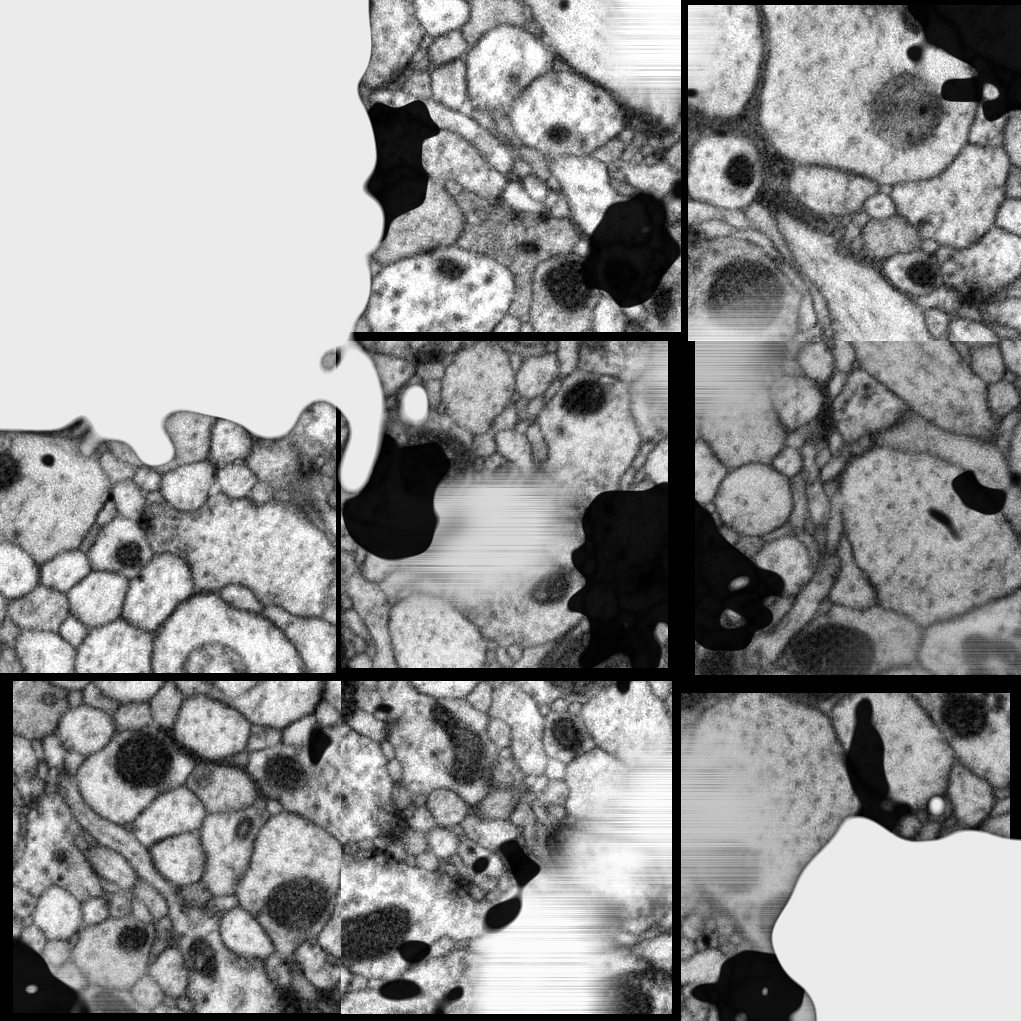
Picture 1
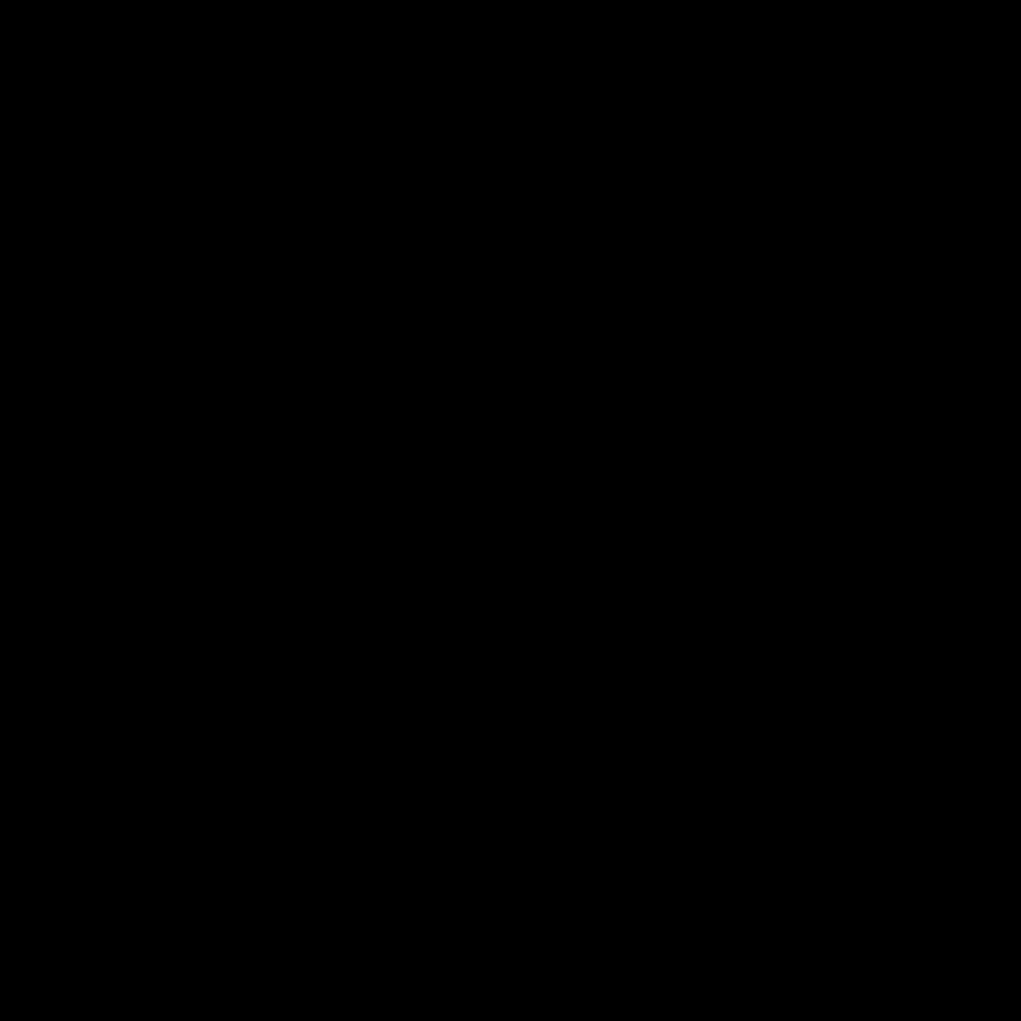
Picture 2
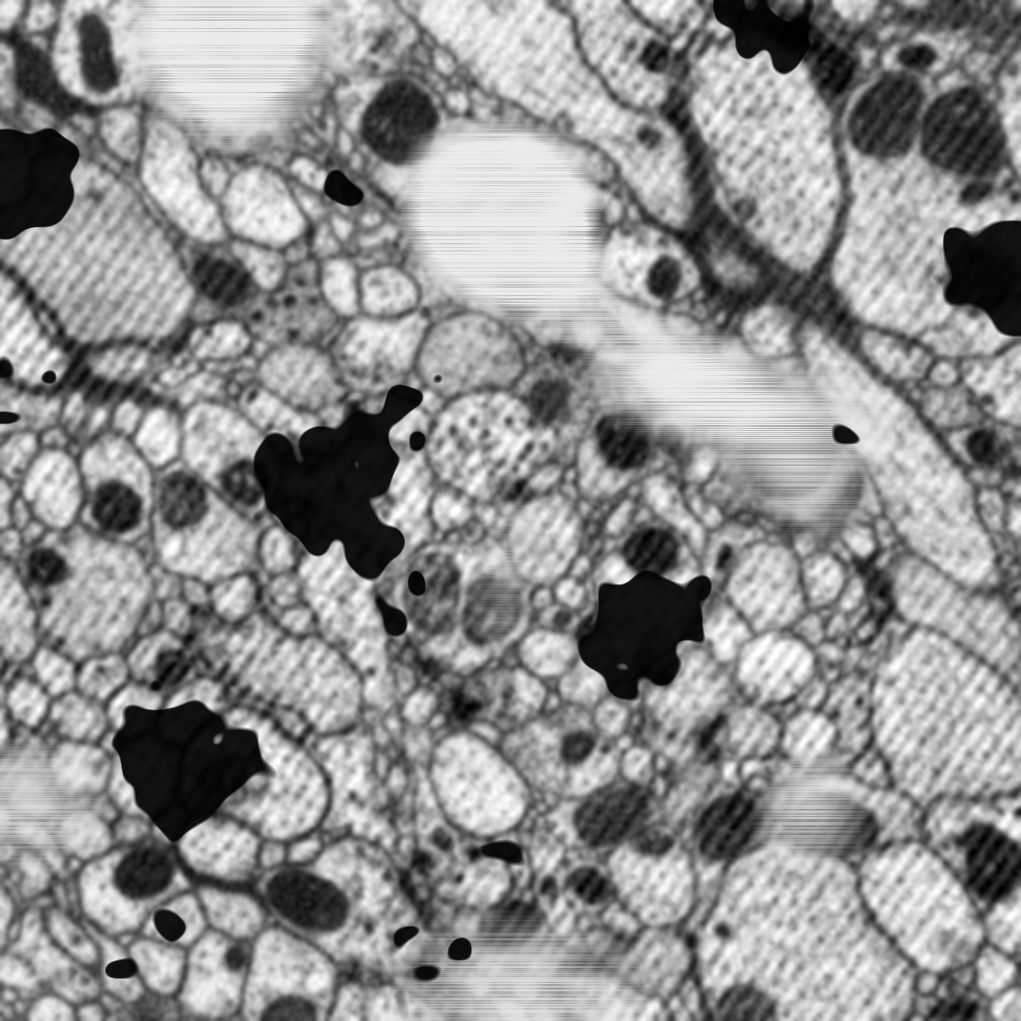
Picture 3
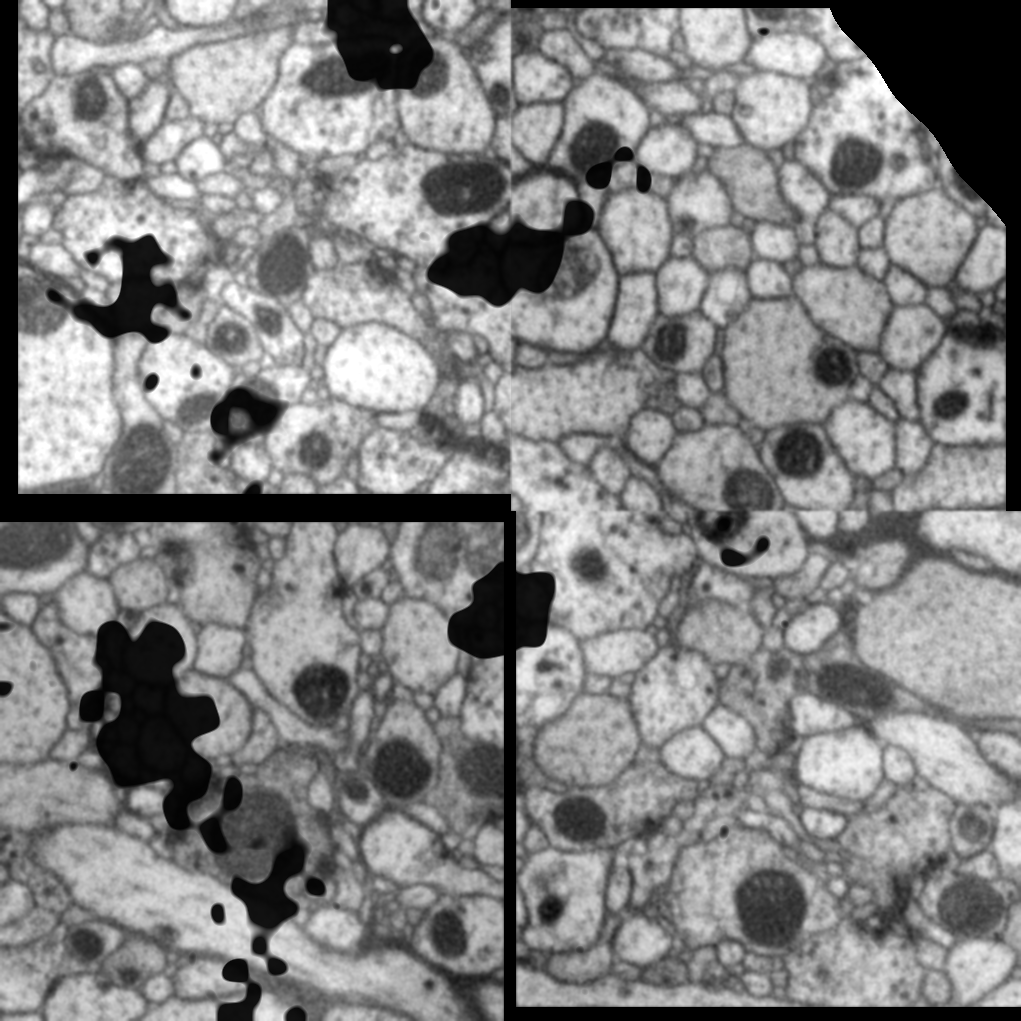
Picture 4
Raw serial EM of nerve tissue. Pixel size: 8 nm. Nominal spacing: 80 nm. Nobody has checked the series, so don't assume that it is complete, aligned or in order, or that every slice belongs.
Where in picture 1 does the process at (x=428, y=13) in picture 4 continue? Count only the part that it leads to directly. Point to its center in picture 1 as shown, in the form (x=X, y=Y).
(x=239, y=933)

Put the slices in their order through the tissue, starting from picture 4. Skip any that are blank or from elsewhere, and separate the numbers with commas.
4, 3, 1

